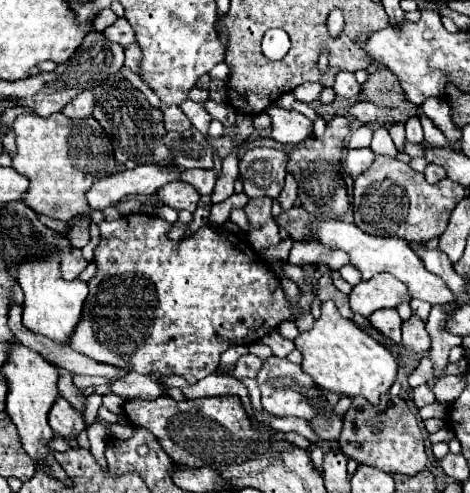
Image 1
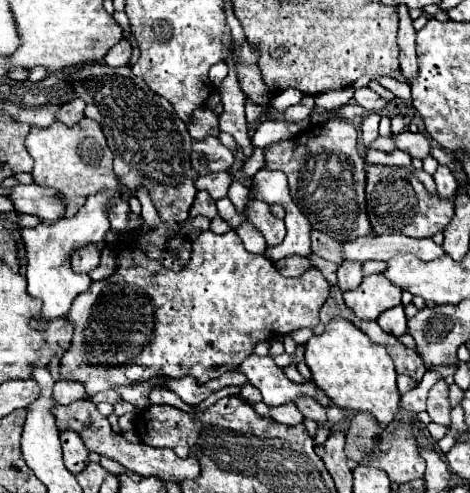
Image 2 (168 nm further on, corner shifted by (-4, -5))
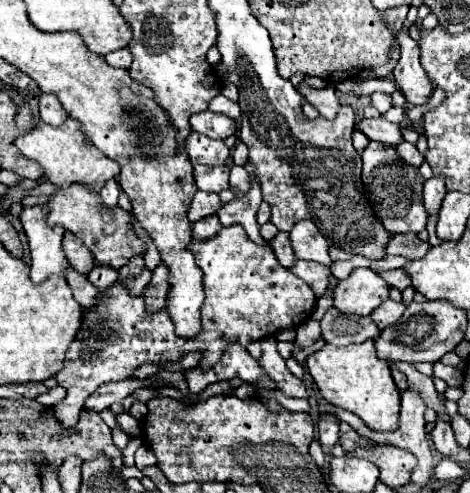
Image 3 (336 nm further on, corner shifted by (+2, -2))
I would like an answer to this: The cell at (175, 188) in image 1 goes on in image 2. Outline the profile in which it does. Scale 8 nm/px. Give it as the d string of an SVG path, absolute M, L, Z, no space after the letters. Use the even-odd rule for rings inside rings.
M198 191L196 199L194 199L194 205L190 209L190 217L206 217L206 219L214 219L218 213L216 213L216 201L206 193L206 191Z

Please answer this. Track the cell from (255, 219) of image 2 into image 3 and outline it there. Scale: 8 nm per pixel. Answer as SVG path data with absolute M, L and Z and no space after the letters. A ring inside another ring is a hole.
M278 232L272 240L270 240L270 248L272 252L276 254L276 258L280 260L280 264L284 268L290 268L294 262L296 262L296 256L290 248L290 242L288 242L288 234L286 232Z

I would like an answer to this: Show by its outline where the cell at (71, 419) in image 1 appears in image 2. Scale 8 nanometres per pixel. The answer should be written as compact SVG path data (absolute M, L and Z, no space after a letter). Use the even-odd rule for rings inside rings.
M64 431L60 433L62 439L62 453L64 453L64 465L68 471L72 471L72 475L78 475L80 471L84 471L90 463L88 459L88 451L86 445L82 443L82 439L78 435L74 435L74 431Z

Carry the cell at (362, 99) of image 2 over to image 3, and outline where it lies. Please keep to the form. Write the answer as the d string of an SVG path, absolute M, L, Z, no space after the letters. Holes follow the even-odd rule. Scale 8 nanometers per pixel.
M374 92L374 94L370 94L368 96L370 98L370 104L380 112L380 114L384 114L390 106L392 106L392 98L388 96L388 94L380 94L380 92Z

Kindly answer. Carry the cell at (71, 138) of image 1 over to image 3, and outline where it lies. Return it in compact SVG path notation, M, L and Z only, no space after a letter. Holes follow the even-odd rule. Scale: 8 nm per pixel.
M68 118L58 128L40 122L30 134L18 136L16 146L28 160L38 162L44 170L42 178L46 182L52 182L58 188L66 188L70 184L84 184L92 192L100 192L100 188L110 178L118 176L118 172L120 172L120 166L114 160L110 160L104 152L100 152L92 144L92 140L88 140L88 136L84 136L84 132L80 128L80 122L76 122L72 118Z

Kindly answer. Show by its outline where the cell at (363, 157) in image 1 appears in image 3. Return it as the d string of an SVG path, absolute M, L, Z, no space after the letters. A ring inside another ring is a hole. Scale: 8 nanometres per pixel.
M402 142L402 144L398 144L398 146L396 146L396 152L398 152L398 156L400 156L406 164L420 166L420 164L424 162L424 158L422 158L420 152L416 150L416 146L410 144L410 142Z

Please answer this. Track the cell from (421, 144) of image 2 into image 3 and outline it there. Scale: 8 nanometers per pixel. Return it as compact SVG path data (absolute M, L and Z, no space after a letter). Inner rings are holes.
M372 118L372 120L360 120L358 122L358 130L364 132L370 140L380 142L380 144L388 144L388 146L396 146L400 142L404 142L400 126L386 122L384 118Z

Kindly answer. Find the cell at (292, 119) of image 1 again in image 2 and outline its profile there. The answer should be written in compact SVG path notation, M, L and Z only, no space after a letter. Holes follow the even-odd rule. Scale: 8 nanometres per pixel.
M254 149L254 155L244 163L242 173L244 173L244 177L252 179L262 167L264 167L264 149Z

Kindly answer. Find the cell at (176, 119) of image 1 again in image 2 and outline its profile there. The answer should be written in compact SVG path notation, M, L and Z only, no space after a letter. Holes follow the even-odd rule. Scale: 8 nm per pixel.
M200 107L192 113L192 123L188 125L188 131L194 139L204 139L208 135L218 137L220 135L220 127L218 127L218 115L208 109L208 107Z

